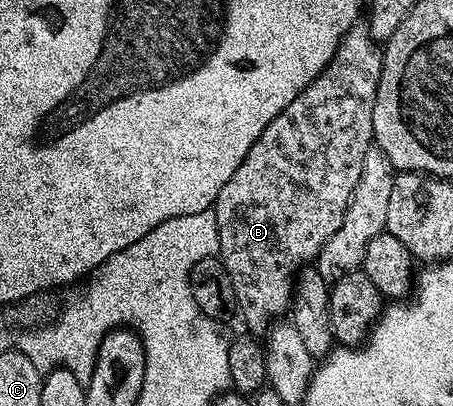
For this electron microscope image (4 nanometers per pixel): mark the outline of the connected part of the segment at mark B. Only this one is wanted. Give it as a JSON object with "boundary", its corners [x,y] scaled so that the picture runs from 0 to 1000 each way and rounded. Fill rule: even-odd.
{"boundary":[[[788,62],[755,91],[737,140],[691,204],[675,209],[552,357],[552,377],[517,416],[517,436],[490,456],[472,502],[486,613],[481,635],[494,650],[508,692],[517,692],[521,754],[539,773],[550,818],[589,818],[645,751],[649,700],[664,658],[687,650],[711,603],[755,554],[755,534],[777,493],[790,436],[799,436],[799,387],[823,360],[821,291],[826,249],[843,190],[848,131],[810,64]]]}

